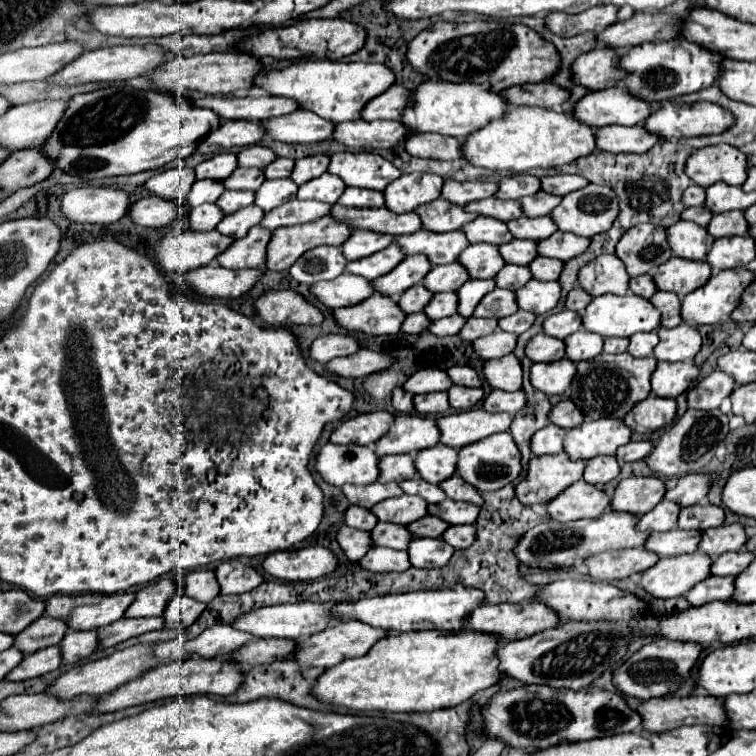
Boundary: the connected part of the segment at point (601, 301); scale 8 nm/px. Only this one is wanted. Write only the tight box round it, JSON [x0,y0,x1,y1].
[583,292,661,338]

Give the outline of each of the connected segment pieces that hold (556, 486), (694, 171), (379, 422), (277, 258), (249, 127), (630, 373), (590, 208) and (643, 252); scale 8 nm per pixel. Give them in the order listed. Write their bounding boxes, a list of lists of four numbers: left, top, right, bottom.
[[517,452,585,506],[685,144,747,188],[331,412,395,446],[267,214,353,270],[197,120,263,154],[569,354,657,418],[551,184,619,238],[615,224,673,278]]

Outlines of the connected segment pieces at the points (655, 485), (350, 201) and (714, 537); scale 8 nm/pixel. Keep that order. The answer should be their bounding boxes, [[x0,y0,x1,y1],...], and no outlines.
[[611,476,665,516],[337,186,385,208],[699,522,749,558]]

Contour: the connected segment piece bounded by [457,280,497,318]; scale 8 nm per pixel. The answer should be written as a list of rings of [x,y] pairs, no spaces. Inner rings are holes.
[[[469,280],[465,282],[459,290],[457,290],[457,296],[459,296],[459,314],[469,318],[475,310],[475,306],[481,302],[481,298],[485,294],[489,294],[493,288],[495,288],[495,280]]]

